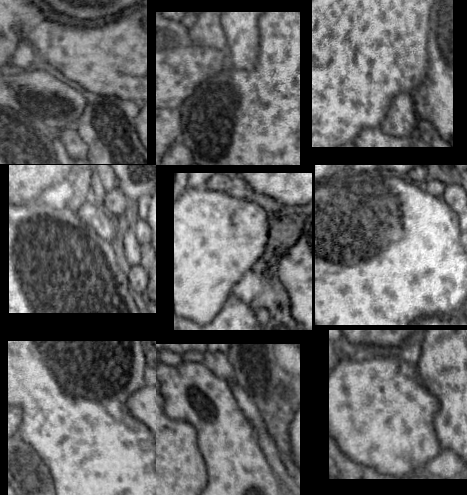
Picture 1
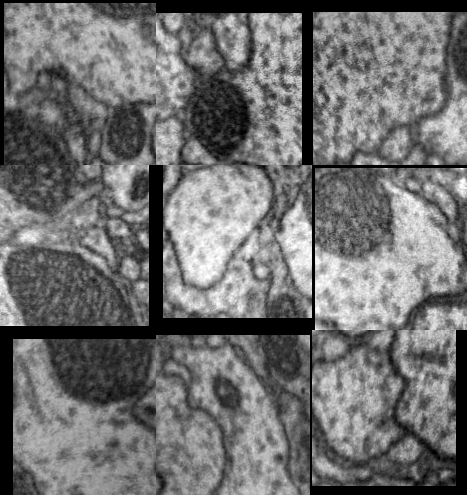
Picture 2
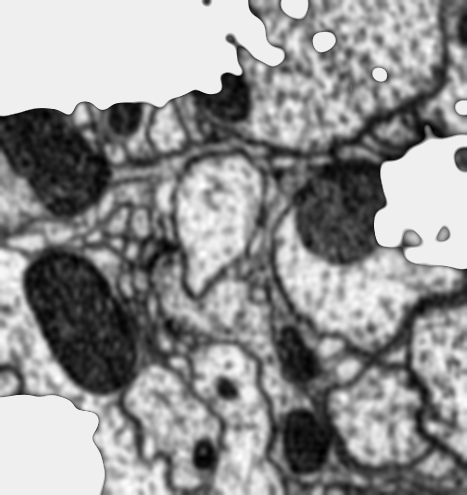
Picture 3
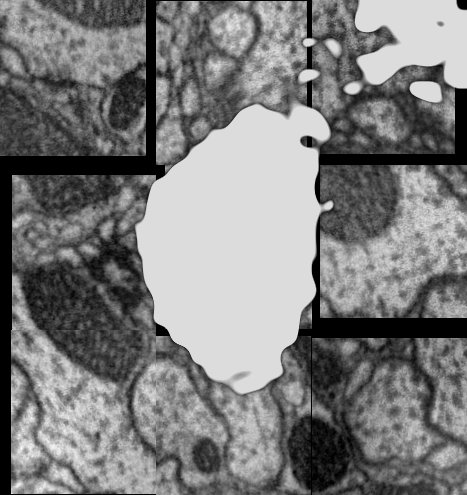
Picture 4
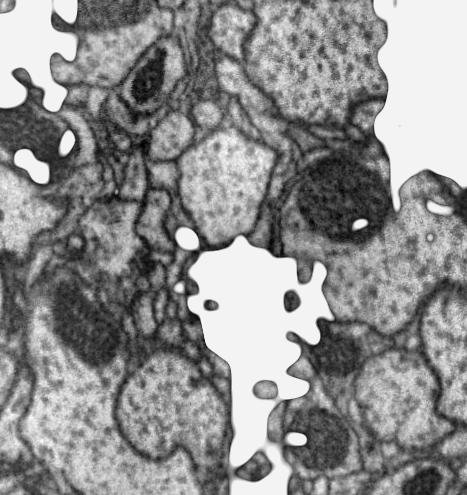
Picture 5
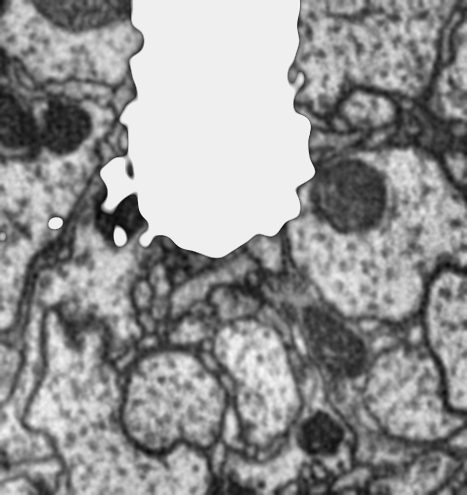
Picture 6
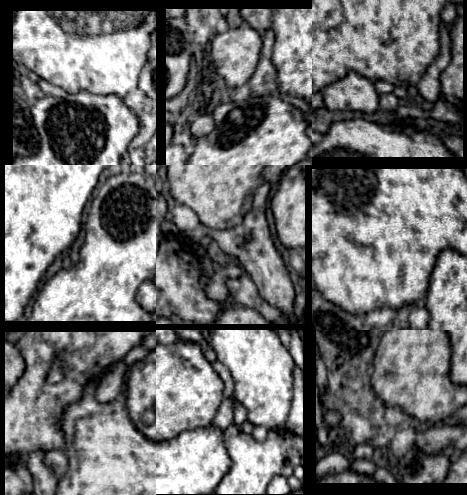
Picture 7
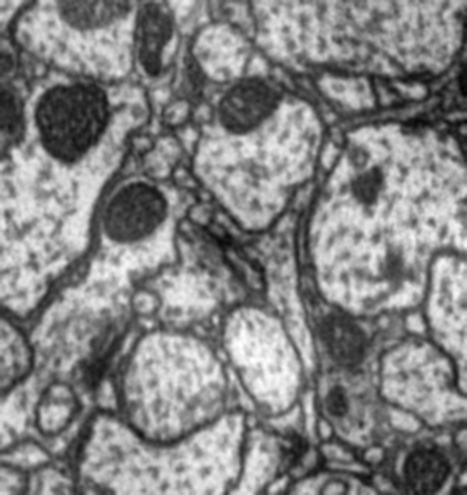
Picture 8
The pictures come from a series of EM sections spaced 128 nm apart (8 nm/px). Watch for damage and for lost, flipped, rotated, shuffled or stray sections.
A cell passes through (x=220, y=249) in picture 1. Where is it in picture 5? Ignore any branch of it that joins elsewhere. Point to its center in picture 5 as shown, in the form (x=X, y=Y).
(x=223, y=181)

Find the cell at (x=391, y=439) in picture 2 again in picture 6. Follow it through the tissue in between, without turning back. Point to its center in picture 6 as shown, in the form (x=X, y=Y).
(x=404, y=388)

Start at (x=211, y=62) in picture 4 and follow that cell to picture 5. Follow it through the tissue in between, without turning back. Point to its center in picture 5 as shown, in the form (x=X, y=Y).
(x=231, y=78)

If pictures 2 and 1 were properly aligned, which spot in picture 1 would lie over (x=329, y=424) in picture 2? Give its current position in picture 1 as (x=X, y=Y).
(x=364, y=425)

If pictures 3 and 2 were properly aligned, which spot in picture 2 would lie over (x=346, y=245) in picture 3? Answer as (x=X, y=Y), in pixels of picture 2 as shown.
(x=349, y=233)

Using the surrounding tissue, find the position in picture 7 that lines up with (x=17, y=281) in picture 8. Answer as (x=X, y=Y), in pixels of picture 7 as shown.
(x=13, y=274)

